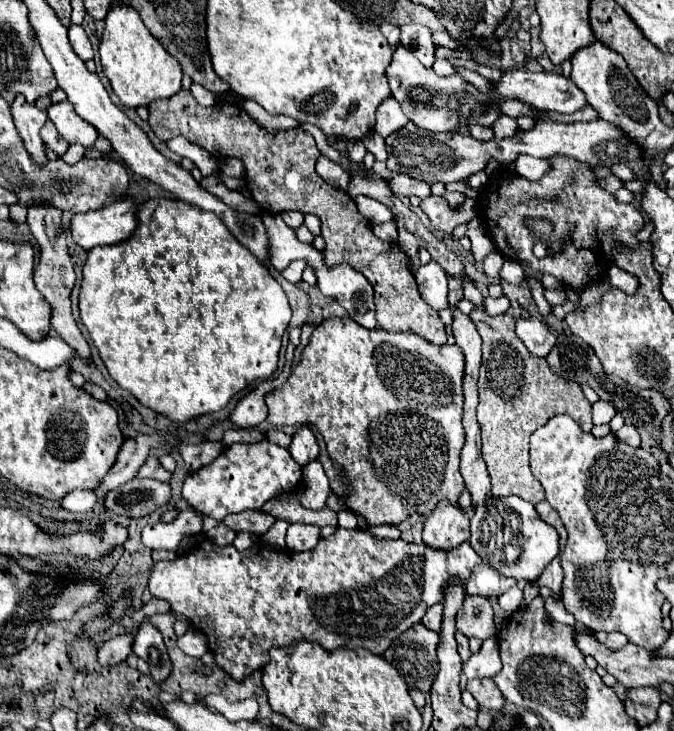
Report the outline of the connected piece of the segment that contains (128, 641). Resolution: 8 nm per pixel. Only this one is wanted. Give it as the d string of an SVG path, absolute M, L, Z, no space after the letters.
M133 630L131 634L119 634L119 636L111 638L111 640L107 640L105 644L101 644L101 648L99 648L99 662L103 666L115 666L115 664L123 662L129 656L129 652L131 652L135 632L137 630Z

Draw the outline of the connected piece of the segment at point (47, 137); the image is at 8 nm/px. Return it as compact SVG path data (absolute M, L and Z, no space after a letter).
M47 120L45 126L41 128L41 138L43 138L43 142L45 142L57 156L63 156L63 154L67 152L67 148L69 148L69 142L65 142L65 138L61 138L61 136L57 134L53 122L49 122L49 120Z

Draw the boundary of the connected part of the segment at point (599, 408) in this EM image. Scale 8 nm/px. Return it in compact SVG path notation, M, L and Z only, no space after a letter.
M597 400L593 404L593 422L595 424L607 424L607 410L611 410L613 406L609 406L607 402L603 400Z

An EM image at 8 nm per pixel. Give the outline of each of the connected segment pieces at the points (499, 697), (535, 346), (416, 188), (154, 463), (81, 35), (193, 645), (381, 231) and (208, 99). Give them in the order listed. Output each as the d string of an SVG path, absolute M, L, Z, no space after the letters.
M489 678L485 680L469 680L467 690L473 694L473 698L479 702L483 710L501 710L505 704L503 694L499 692L497 684Z
M519 318L515 332L523 340L527 350L533 356L541 356L541 358L545 358L557 342L555 334L551 334L547 326L537 318Z
M397 174L395 178L391 178L389 188L397 198L409 198L409 196L425 198L431 194L431 186L427 182L417 182L415 178L409 178L405 174Z
M149 456L147 462L141 466L141 470L137 472L137 478L153 478L153 480L159 480L159 482L169 482L171 472L165 470L155 456Z
M71 24L71 26L69 26L69 40L71 40L71 46L75 48L75 54L77 54L81 60L93 58L91 42L89 42L85 30L83 30L79 24Z
M189 628L189 630L187 630L187 634L185 634L185 636L181 636L181 638L177 640L179 648L181 648L185 654L193 656L193 658L201 658L201 656L209 650L209 646L205 646L205 642L207 642L205 634L197 632L195 628Z
M395 222L377 224L377 226L373 226L373 232L377 234L377 238L381 238L385 242L397 242L397 226L395 226Z
M195 82L191 84L189 92L193 94L193 98L195 98L195 100L197 100L201 106L213 106L213 104L217 102L217 96L215 96L213 92L205 90L205 86L197 86Z

